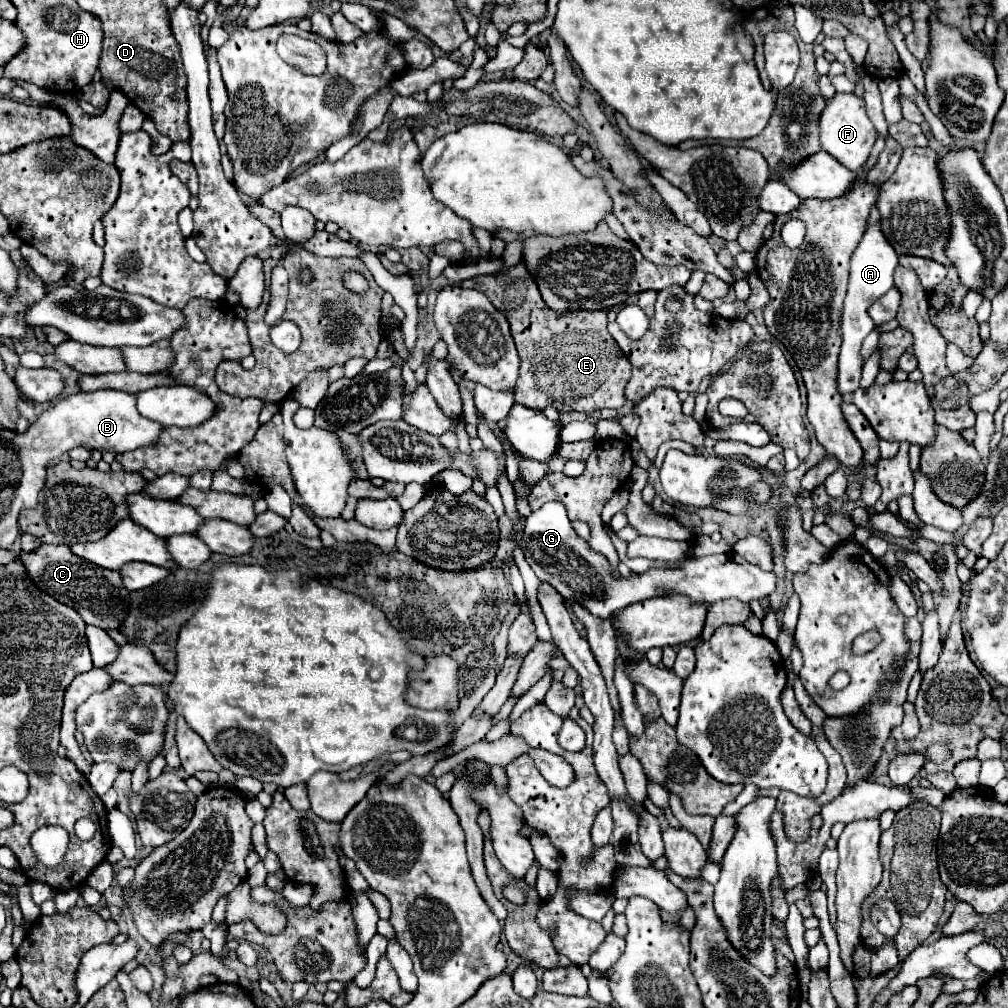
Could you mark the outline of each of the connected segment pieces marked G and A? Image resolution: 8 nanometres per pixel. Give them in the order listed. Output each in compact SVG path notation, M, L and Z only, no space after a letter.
M546 503L526 517L522 551L540 581L554 585L554 589L558 589L558 593L562 593L566 601L578 601L580 605L586 605L586 609L590 609L590 613L598 617L610 617L632 603L672 593L688 595L692 601L714 603L728 597L736 597L740 601L762 601L776 589L776 573L762 571L734 551L684 559L684 565L680 569L658 567L634 575L632 579L614 577L612 565L600 553L594 553L588 543L576 535L570 519L566 517L566 509L562 509L562 505L558 503Z
M872 225L866 229L858 249L852 255L850 261L850 283L848 283L848 293L844 299L844 315L842 315L842 335L844 335L844 343L842 343L842 351L840 351L840 373L838 373L838 389L848 395L854 393L858 389L858 381L860 381L860 345L862 339L874 329L874 323L870 321L870 315L866 313L866 309L878 299L882 297L892 285L892 275L894 269L898 265L898 255L894 253L892 245L886 241L880 225Z

